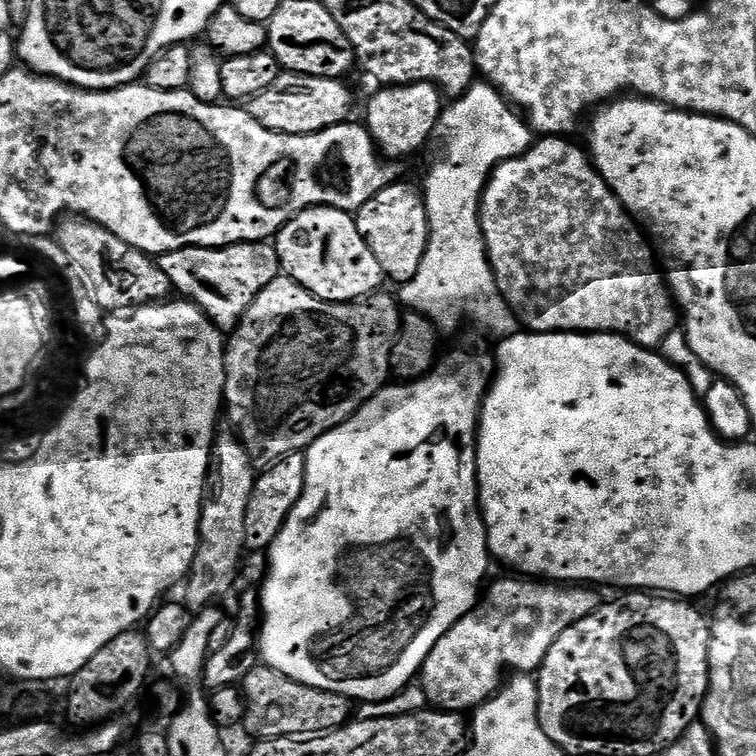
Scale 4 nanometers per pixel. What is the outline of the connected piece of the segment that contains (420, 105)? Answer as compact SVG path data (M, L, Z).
M394 84L380 86L368 100L366 127L372 141L389 161L403 161L403 156L412 156L437 131L440 114L446 107L445 97L435 84Z

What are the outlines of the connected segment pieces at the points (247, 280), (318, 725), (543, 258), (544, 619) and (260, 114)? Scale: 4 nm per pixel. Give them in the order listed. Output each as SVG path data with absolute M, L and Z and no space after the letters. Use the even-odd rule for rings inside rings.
M272 242L231 244L225 248L183 248L162 254L158 257L158 263L162 274L170 278L173 289L181 297L199 306L225 334L235 332L254 298L258 298L258 294L262 294L262 290L266 290L266 286L270 286L270 282L274 282L274 278L281 275L280 259L276 253L275 243Z
M263 662L257 663L256 667L250 670L250 674L246 674L242 681L242 691L244 693L242 728L245 728L256 740L273 740L279 736L313 736L315 732L329 732L335 728L341 728L354 716L353 701L349 700L347 696L311 688L302 682L294 682L290 678L286 678L286 674L274 670Z
M544 136L537 139L521 156L502 162L488 177L484 197L480 199L480 225L486 242L488 261L496 275L496 284L519 323L529 332L583 332L585 334L613 332L616 336L627 336L629 340L635 344L641 344L643 348L659 349L660 343L678 328L678 305L666 283L665 273L658 270L657 261L654 259L654 248L649 237L642 234L637 221L629 216L622 202L614 194L614 190L608 188L599 170L593 166L591 155L581 145L580 149L570 141L571 139L558 136Z
M536 578L516 579L520 580L496 580L492 585L489 583L476 607L467 612L453 628L446 630L446 634L438 638L434 650L430 650L426 662L420 667L418 684L424 689L427 703L433 709L464 714L467 708L479 708L496 695L505 679L504 671L507 668L513 668L511 671L516 674L535 673L542 666L550 646L558 642L558 634L562 634L562 630L570 630L574 622L582 622L582 618L602 607L602 599L596 593L599 591L588 586L561 586Z
M281 71L280 77L274 82L274 86L266 86L262 94L252 97L247 101L246 111L266 130L274 130L278 134L314 134L326 130L330 126L349 123L352 112L352 92L344 85L343 79L318 78L310 74L298 74L297 72Z

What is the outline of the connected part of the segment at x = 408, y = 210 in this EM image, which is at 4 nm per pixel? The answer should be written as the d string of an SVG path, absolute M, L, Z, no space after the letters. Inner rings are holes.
M397 182L386 186L366 206L354 213L358 234L366 238L366 246L370 246L374 258L378 258L378 266L382 266L385 277L389 281L396 280L397 285L410 282L414 274L418 274L418 266L422 266L422 258L426 254L426 246L430 238L430 222L424 201L423 191L412 184Z

